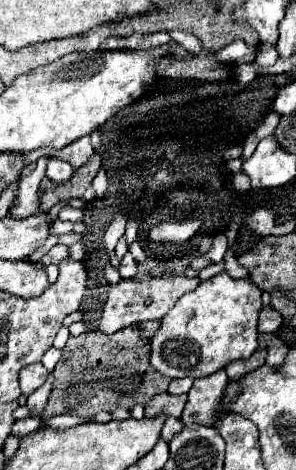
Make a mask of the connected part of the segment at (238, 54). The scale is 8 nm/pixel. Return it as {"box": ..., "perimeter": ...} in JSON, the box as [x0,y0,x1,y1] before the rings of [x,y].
{"box":[217,41,257,65],"perimeter":[[[233,41],[231,45],[227,45],[223,51],[217,53],[219,61],[223,63],[233,63],[233,65],[241,65],[241,63],[251,63],[257,55],[257,45],[249,47],[243,41]]]}

